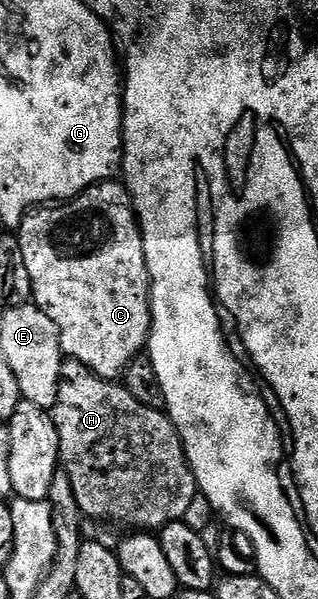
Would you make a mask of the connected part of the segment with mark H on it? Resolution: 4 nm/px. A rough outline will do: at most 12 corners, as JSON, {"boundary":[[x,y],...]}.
{"boundary":[[76,359],[53,418],[79,510],[178,523],[197,494],[160,408]]}

